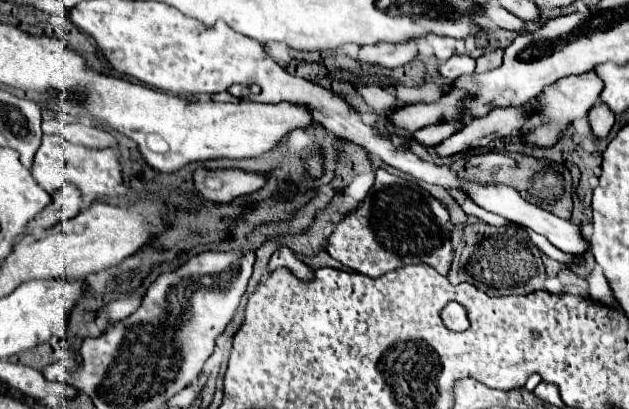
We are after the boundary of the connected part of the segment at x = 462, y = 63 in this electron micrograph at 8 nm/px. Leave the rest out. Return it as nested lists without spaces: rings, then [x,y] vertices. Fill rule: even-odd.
[[[454,54],[452,58],[448,58],[446,62],[440,64],[440,72],[448,78],[448,80],[456,80],[462,74],[472,72],[476,66],[476,60],[468,54]]]

